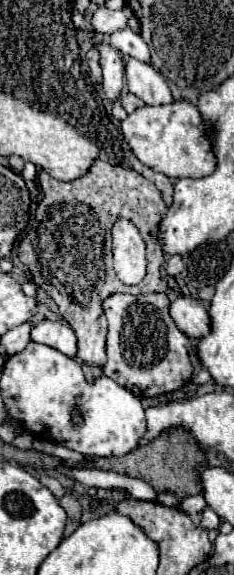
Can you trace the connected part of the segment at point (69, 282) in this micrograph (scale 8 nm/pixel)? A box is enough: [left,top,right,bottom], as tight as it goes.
[20,159,168,367]

